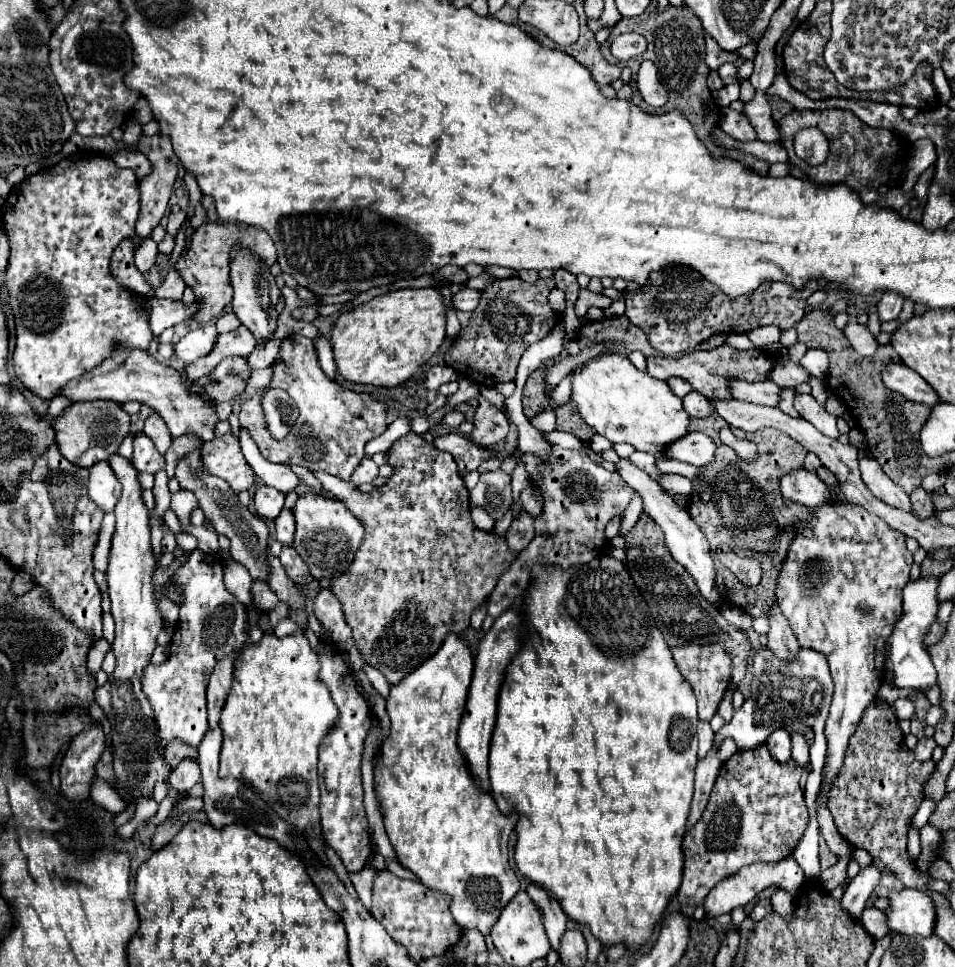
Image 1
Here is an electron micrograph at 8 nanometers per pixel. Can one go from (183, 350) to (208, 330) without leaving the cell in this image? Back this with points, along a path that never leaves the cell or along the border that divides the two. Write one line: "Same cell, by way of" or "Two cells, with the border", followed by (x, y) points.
Same cell, by way of (206, 338)

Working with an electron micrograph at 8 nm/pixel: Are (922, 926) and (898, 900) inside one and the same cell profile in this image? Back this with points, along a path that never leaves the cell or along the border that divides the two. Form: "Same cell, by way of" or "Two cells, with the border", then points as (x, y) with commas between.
Same cell, by way of (914, 908)

